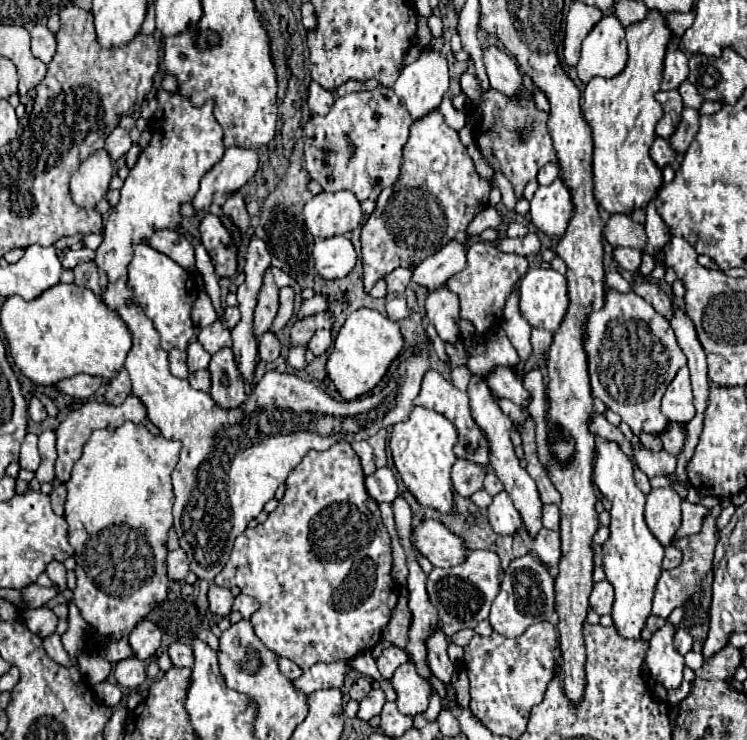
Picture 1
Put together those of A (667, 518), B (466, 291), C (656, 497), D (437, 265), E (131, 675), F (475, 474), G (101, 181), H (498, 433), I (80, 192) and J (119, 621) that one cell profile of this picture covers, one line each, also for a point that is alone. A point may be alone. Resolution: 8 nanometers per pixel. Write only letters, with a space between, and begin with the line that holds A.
A C
B
D
E
F
G I
H
J

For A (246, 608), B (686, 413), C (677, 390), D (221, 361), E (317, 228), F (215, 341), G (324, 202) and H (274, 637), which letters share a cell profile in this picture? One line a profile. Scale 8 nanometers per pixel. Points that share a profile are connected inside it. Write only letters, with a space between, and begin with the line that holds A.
A
B C
D
E G
F
H

